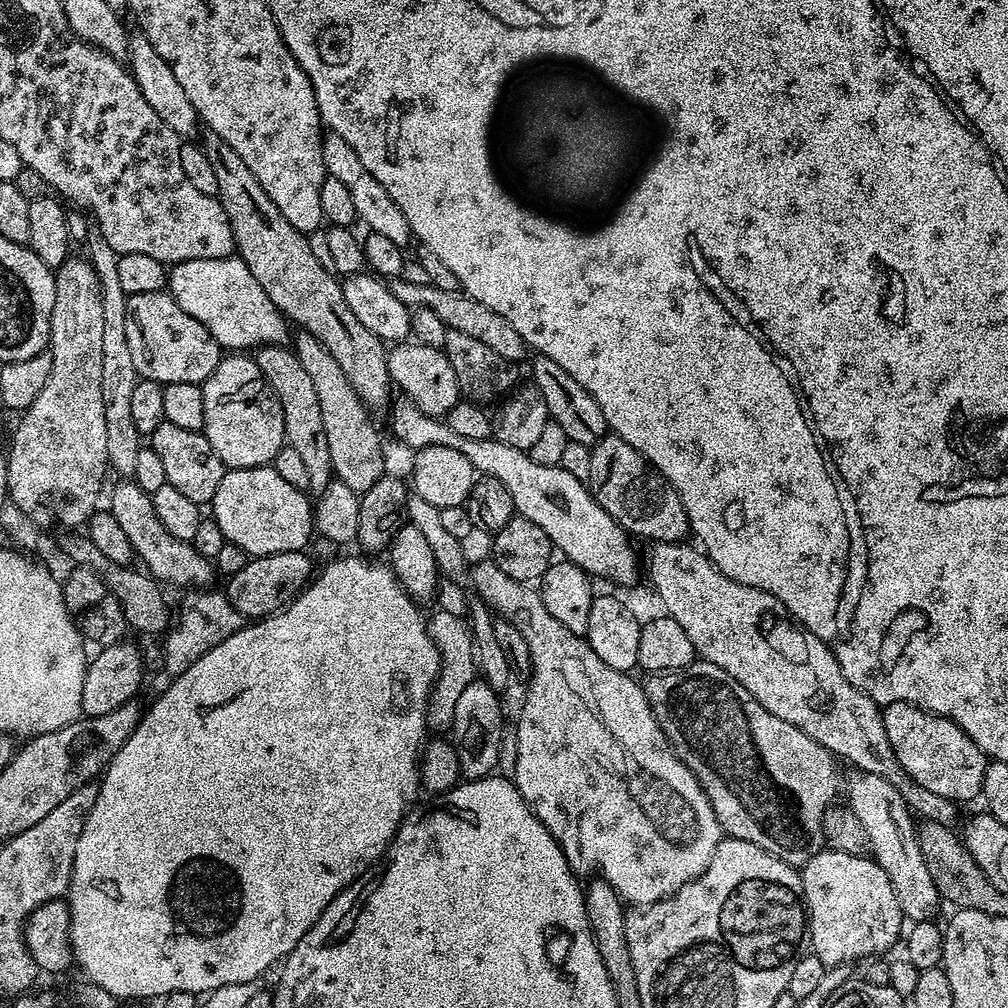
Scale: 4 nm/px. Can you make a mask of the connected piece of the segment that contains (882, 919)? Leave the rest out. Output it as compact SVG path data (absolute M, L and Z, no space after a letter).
M822 850L804 863L800 881L804 887L802 899L808 917L810 948L823 964L863 961L879 957L895 944L897 947L902 936L898 898L894 898L886 870L875 859L864 854Z

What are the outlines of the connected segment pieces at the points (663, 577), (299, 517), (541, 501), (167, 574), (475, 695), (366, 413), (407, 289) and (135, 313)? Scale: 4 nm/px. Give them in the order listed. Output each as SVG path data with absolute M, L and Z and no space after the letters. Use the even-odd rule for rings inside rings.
M656 542L649 548L652 549L648 552L646 576L648 572L648 580L664 607L661 609L672 616L674 622L682 626L682 630L686 630L699 659L708 660L714 666L726 670L726 674L730 674L734 682L746 686L746 690L750 690L750 694L754 694L754 698L758 698L758 702L762 702L762 706L766 706L766 710L770 710L774 718L782 718L782 722L798 726L802 734L814 738L814 742L821 744L845 765L853 764L857 773L869 772L878 774L878 778L886 778L886 782L890 782L890 786L894 786L894 790L902 794L908 809L920 820L955 825L957 801L942 798L942 794L934 794L931 790L926 790L926 786L918 786L918 782L914 782L910 774L902 770L902 762L898 762L886 738L881 705L875 704L865 692L858 690L848 681L846 674L842 674L842 666L838 666L836 655L828 649L826 642L822 642L822 638L818 638L803 624L797 624L786 606L778 602L778 598L774 598L769 592L723 576L713 568L707 552L695 543Z
M271 466L234 468L225 471L211 502L210 516L218 522L225 541L242 546L249 557L304 552L314 536L314 508L308 498L289 486Z
M406 398L398 400L390 408L392 432L406 447L419 450L426 446L450 446L450 450L466 454L477 473L498 478L502 486L510 490L510 498L516 507L515 515L524 516L540 526L553 549L563 559L577 564L589 577L601 576L616 584L632 584L639 572L641 575L641 565L640 568L636 565L636 552L628 545L629 533L618 521L610 518L602 506L598 506L587 483L574 478L570 470L562 470L558 466L538 466L538 462L534 462L527 451L515 449L495 438L461 438L459 434L454 434L454 430L450 430L443 419L422 414L422 410L418 410L414 402Z
M124 478L112 488L112 505L110 511L112 517L122 526L122 531L126 533L126 538L130 538L135 559L141 560L143 567L149 576L155 578L161 585L177 584L183 590L200 590L208 584L214 577L214 564L211 559L198 550L194 550L191 542L174 538L166 526L158 518L158 514L152 505L152 498L149 493L143 492L131 479Z
M475 678L459 695L455 703L453 722L450 729L450 742L456 748L460 774L464 780L481 780L497 771L500 762L500 744L506 739L504 732L504 708L500 705L501 697L496 694L483 678Z
M303 330L297 332L294 351L306 374L310 374L314 391L318 394L318 407L322 410L322 427L326 430L326 443L330 445L330 462L335 479L346 482L350 490L362 494L386 475L384 444L372 421L373 413L364 405L362 398L358 398L354 386L350 386L350 378L346 378L342 366L338 366L338 361L330 355L330 350L326 350L314 334Z
M396 278L391 281L390 287L394 298L402 302L409 310L416 308L429 308L438 319L445 325L445 329L462 334L470 334L470 338L475 338L477 342L483 342L490 346L500 357L513 362L520 362L524 355L529 355L530 349L525 344L522 334L502 318L502 314L494 314L490 306L482 306L475 298L460 292L451 292L450 290L438 290L433 284L426 286L414 286L414 282L406 282L402 278Z
M167 291L151 292L150 294L134 294L128 297L126 306L126 339L130 342L130 351L134 358L137 377L153 380L159 384L173 384L174 382L190 382L191 384L203 385L205 380L217 368L222 359L220 343Z

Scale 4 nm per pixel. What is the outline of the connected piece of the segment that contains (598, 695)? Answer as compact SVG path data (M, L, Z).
M488 558L481 564L473 563L470 571L471 587L474 592L485 601L488 608L497 617L510 620L514 626L518 626L518 634L522 634L522 638L526 638L526 646L530 650L532 659L532 671L530 679L527 681L527 683L529 682L528 693L524 696L524 709L521 710L520 717L516 720L516 733L514 733L516 741L514 783L517 790L538 818L538 822L542 822L542 826L546 826L546 830L550 830L550 834L558 842L562 854L566 854L568 864L577 877L588 878L595 874L610 886L614 886L620 899L628 906L657 904L659 900L666 900L673 896L679 888L686 886L706 870L710 858L714 858L714 850L720 845L722 829L698 778L694 778L691 770L678 759L666 734L662 734L662 726L658 726L658 722L654 718L654 710L646 698L643 683L639 679L636 681L635 675L619 672L606 666L606 662L602 662L602 658L598 658L598 654L594 654L594 650L588 645L584 636L576 636L570 630L566 630L566 626L562 626L562 622L558 622L558 618L554 618L554 614L550 614L550 610L546 610L539 591L531 583L515 581L514 578L504 574L499 566Z

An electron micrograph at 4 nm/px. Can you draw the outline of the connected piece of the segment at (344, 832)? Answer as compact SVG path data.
M337 555L335 558L329 559L327 561L329 564L321 572L319 569L309 579L308 586L301 588L300 593L288 605L281 608L280 611L272 616L256 618L251 622L245 623L244 628L230 635L230 638L227 638L226 641L219 642L218 646L214 646L212 650L207 650L206 654L202 654L184 674L173 682L168 690L159 693L155 697L156 701L153 702L152 709L149 712L147 709L141 715L134 734L130 734L130 738L126 738L126 746L122 746L122 750L118 750L118 754L114 754L114 758L108 763L108 767L104 769L102 779L99 781L100 789L98 790L98 798L94 802L94 810L90 810L90 818L86 818L86 826L82 826L82 834L78 834L78 850L74 850L72 881L68 887L66 897L68 909L70 910L70 934L68 938L70 941L70 955L75 967L77 969L80 967L89 981L97 984L103 990L109 991L110 994L121 1001L144 1000L147 996L163 998L174 990L207 994L222 986L241 984L251 980L259 981L261 979L260 975L271 964L279 965L285 956L289 956L292 953L294 946L298 946L298 942L302 942L306 930L310 930L310 926L314 926L314 922L318 922L322 910L326 910L326 906L330 906L332 899L343 888L348 888L356 880L361 879L373 867L371 864L376 859L379 861L387 853L388 845L396 837L396 831L406 819L404 811L411 806L412 799L416 796L416 791L421 791L420 754L424 751L426 737L430 732L427 724L427 710L433 685L441 673L440 652L428 633L425 614L423 615L416 609L419 608L417 601L408 597L406 590L396 580L396 575L392 573L391 567L384 565L383 568L380 564L367 564L364 561L367 559L363 555L355 555Z

